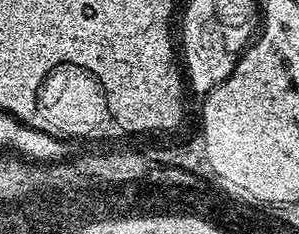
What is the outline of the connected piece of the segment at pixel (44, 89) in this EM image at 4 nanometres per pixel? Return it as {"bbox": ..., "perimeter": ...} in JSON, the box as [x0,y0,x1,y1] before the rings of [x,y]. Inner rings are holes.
{"bbox":[22,60,130,141],"perimeter":[[[63,60],[48,66],[43,77],[39,78],[34,94],[37,95],[36,101],[32,102],[30,113],[22,121],[37,131],[60,139],[88,137],[91,141],[130,136],[130,126],[123,125],[119,117],[115,117],[115,110],[111,109],[110,96],[105,95],[103,77],[90,66],[83,65],[83,62]],[[63,69],[83,69],[83,77],[79,77],[79,81],[67,81],[67,77],[63,77]],[[51,77],[63,77],[63,81],[51,81]]]}

